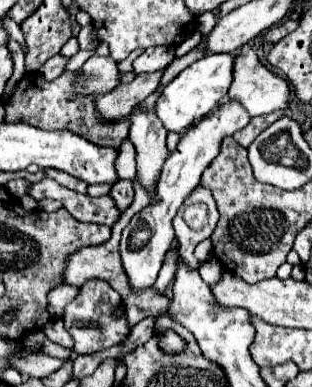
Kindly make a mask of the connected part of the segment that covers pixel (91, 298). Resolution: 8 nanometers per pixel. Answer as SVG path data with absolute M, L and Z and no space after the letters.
M88 279L74 299L74 303L66 305L66 311L62 315L64 327L70 331L74 339L74 351L78 355L92 355L102 351L102 348L110 347L122 342L128 335L126 317L114 317L114 309L120 301L120 295L102 279Z

